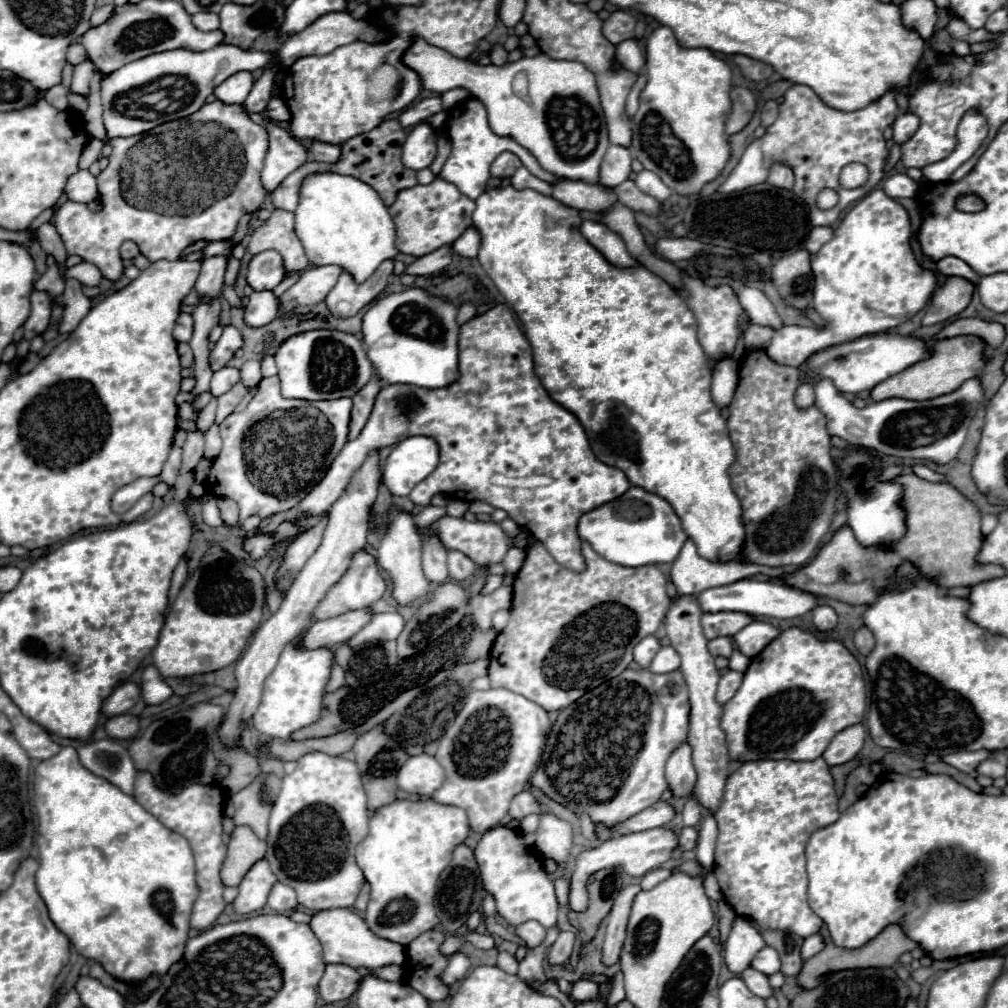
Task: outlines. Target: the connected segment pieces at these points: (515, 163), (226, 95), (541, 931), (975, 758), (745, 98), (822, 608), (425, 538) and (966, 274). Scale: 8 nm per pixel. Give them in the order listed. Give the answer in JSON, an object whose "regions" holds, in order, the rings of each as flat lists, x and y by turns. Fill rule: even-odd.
{"regions":[[[500,153,500,155,496,157,496,161,492,163,490,173,492,173,492,177,502,177,502,179,506,179,506,177,512,177,514,171,516,171,520,165,522,165,522,163,520,163,520,159,518,159,514,153]],[[238,71,238,73,230,75,226,81,222,81,214,89,214,95,224,103,244,103,244,99,248,97,248,93,252,89,250,81,254,83,250,71]],[[526,921,526,923,522,923,522,925,516,927,516,935,526,941,528,949,532,949,532,947,540,945,545,939,546,929,537,921]],[[980,749,980,751,958,751,958,753,952,753,952,755,946,755,944,761,964,773,972,773,984,759,992,757,994,753,998,751,986,751,986,749]],[[732,87,730,101,732,101,732,111,726,119,726,135,742,131,750,123,756,109,756,97,746,87]],[[818,605,812,609,812,615,814,615,814,625,818,631,830,631,836,627,836,611,828,605]],[[420,535,422,539,422,569,428,581,444,583,448,577,446,549,436,535]],[[942,257,942,259,938,259,936,261,936,267,938,267,938,271,942,273,942,275,946,275,946,277,950,277,950,275,958,275,958,277,964,277,964,279,968,279,968,281,972,281,972,283,976,283,980,277,970,269,970,265,966,265,962,259,958,259,958,257]]]}

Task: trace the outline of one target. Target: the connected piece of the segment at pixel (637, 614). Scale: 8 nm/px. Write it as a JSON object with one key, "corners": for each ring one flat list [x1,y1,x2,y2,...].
{"corners":[[536,541,524,559,522,569,516,573,512,589,512,609,508,625,498,633,492,653,488,677,492,687,504,687,528,697,546,711,560,711,580,699,586,691,618,677,632,663,632,649,646,635,654,635,670,607,666,593,666,575,656,565,624,567,600,557,588,541,582,543,586,557,586,571,574,573,554,561,546,547]]}

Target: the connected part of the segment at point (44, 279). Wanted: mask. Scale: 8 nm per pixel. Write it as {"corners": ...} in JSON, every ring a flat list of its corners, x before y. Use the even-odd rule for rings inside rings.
{"corners":[[52,255,46,257,46,271,44,271,44,275,36,281,34,287,36,287,38,291,46,291,50,297,56,297,56,295,60,295,60,293,64,291,64,279,62,279,62,275,60,275,60,271,58,271,56,261,54,261]]}

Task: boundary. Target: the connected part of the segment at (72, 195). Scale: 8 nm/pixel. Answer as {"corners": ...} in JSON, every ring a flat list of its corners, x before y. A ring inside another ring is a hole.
{"corners":[[78,171,74,173,66,183,66,195,70,201,78,201,90,207,90,211,102,209,100,193,96,177,90,171]]}

